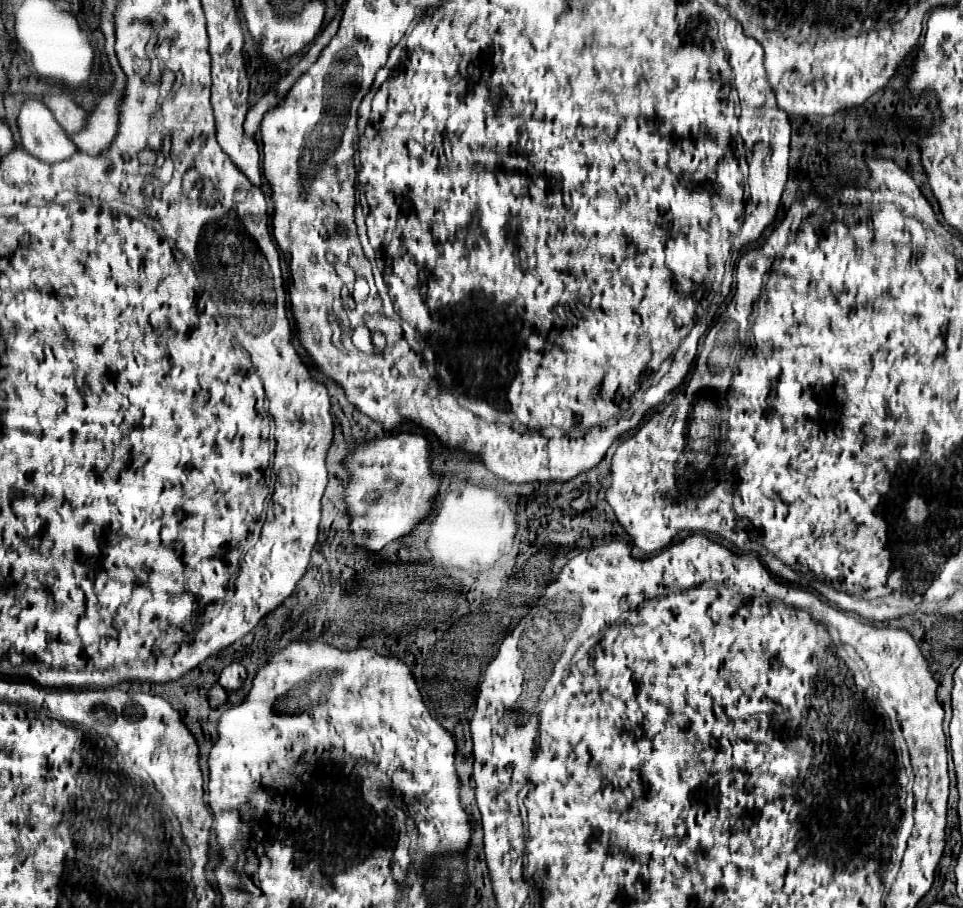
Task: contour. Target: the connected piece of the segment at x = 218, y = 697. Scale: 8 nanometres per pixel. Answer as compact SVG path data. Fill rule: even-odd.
M215 684L209 690L209 704L211 704L211 708L221 708L223 704L227 704L227 692L219 684Z

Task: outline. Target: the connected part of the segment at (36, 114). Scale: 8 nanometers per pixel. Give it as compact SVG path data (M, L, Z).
M31 98L23 104L19 114L19 128L23 148L31 156L47 164L67 160L75 152L79 152L63 126L59 126L55 118L51 118L51 110L47 110L47 104L37 98Z

